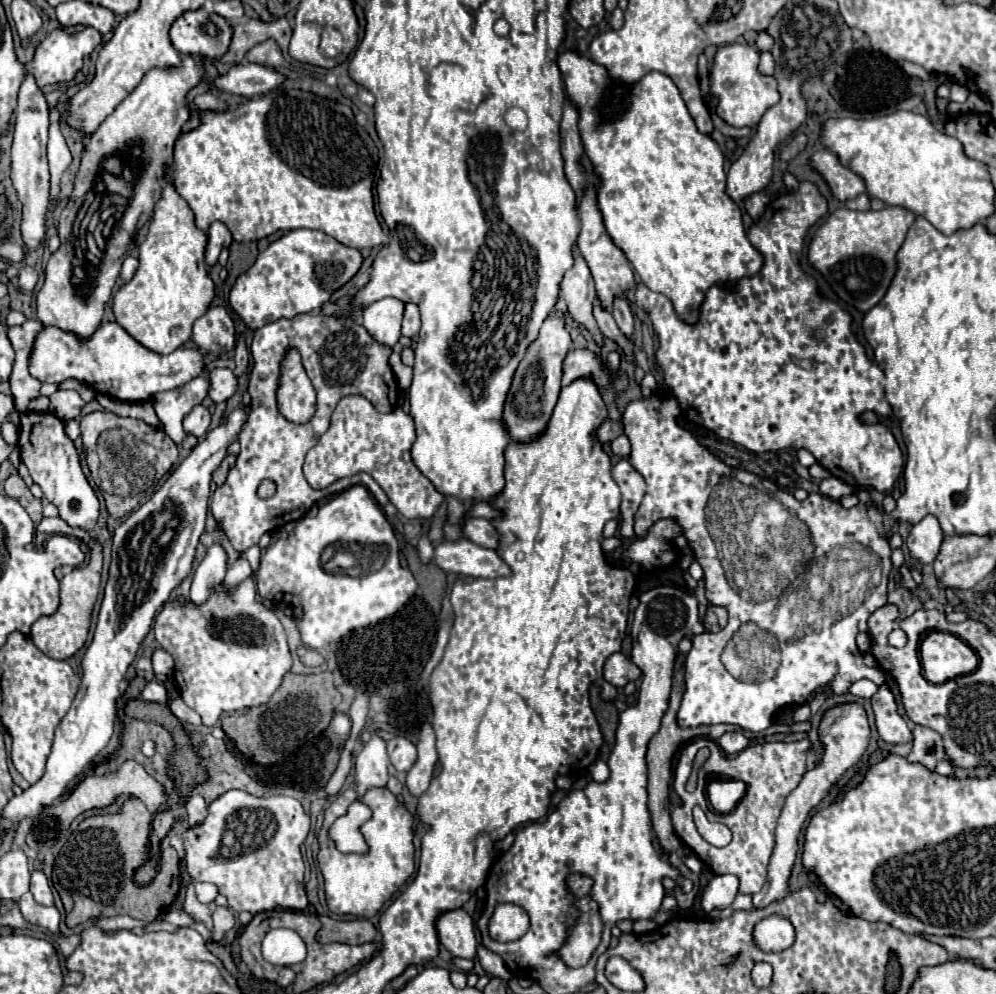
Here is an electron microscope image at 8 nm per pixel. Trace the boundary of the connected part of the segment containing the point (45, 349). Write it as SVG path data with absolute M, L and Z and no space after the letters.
M104 322L90 340L80 340L78 336L72 336L70 332L60 332L60 328L44 328L40 336L36 336L36 352L32 352L32 364L30 372L40 382L64 382L68 378L80 380L94 388L100 394L106 394L110 398L122 400L122 402L146 402L158 392L174 390L192 378L200 376L204 370L204 354L196 348L178 348L168 356L156 354L148 348L144 348L140 342L136 342L124 328L120 328L116 322Z

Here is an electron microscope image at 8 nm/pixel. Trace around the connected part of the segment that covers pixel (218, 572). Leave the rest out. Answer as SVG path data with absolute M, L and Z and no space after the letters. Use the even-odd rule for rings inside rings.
M212 544L200 562L200 566L194 572L190 600L196 600L196 604L202 604L216 584L224 580L224 574L228 570L228 554L220 544Z

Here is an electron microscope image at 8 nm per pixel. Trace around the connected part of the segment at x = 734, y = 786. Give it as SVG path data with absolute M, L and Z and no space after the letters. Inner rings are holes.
M712 780L708 784L708 800L716 812L730 812L736 802L744 796L744 784L740 782L726 782L726 780Z

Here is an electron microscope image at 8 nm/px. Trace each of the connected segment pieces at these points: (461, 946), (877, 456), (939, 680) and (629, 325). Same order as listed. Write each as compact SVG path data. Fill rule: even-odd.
M462 908L440 916L436 928L438 928L438 936L440 936L442 946L454 958L468 958L468 960L476 958L478 940L474 934L474 922Z
M808 180L800 182L796 192L770 202L748 230L750 242L764 256L762 270L754 278L740 280L734 292L712 286L704 298L698 324L690 326L678 320L672 302L644 284L636 286L634 300L654 324L658 336L656 362L664 370L664 382L672 388L682 412L690 420L700 422L720 438L740 444L750 452L806 448L832 476L852 486L890 492L904 466L900 446L884 424L864 424L860 420L866 410L882 416L892 412L884 398L884 372L868 360L864 346L854 336L850 326L852 316L838 302L820 296L818 282L806 276L798 260L806 232L826 212L826 198ZM792 360L812 360L812 370L804 370Z
M930 632L920 644L926 678L934 684L944 684L962 674L970 674L978 666L976 652L958 636Z
M616 298L614 300L612 316L614 316L618 328L622 330L622 334L626 334L626 338L630 338L632 332L634 332L634 316L632 316L630 306L628 306L628 302L624 298Z

